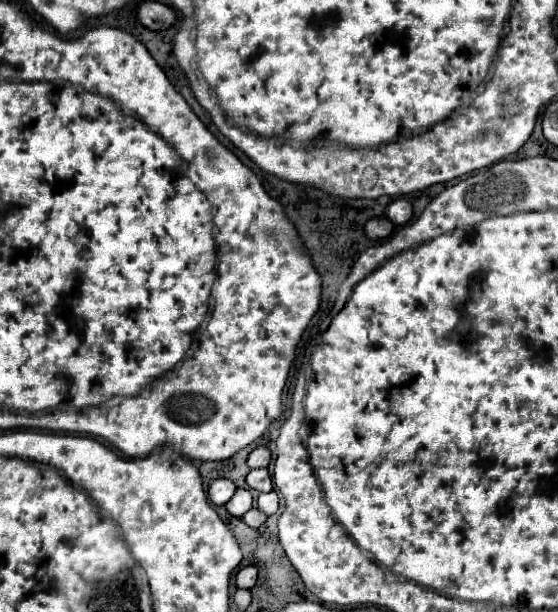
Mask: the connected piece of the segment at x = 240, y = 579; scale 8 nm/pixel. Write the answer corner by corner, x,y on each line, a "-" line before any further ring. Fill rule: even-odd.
244,566
242,570
238,570
238,574
234,578
236,588
250,590
256,584
256,574
258,574
258,568
256,566

